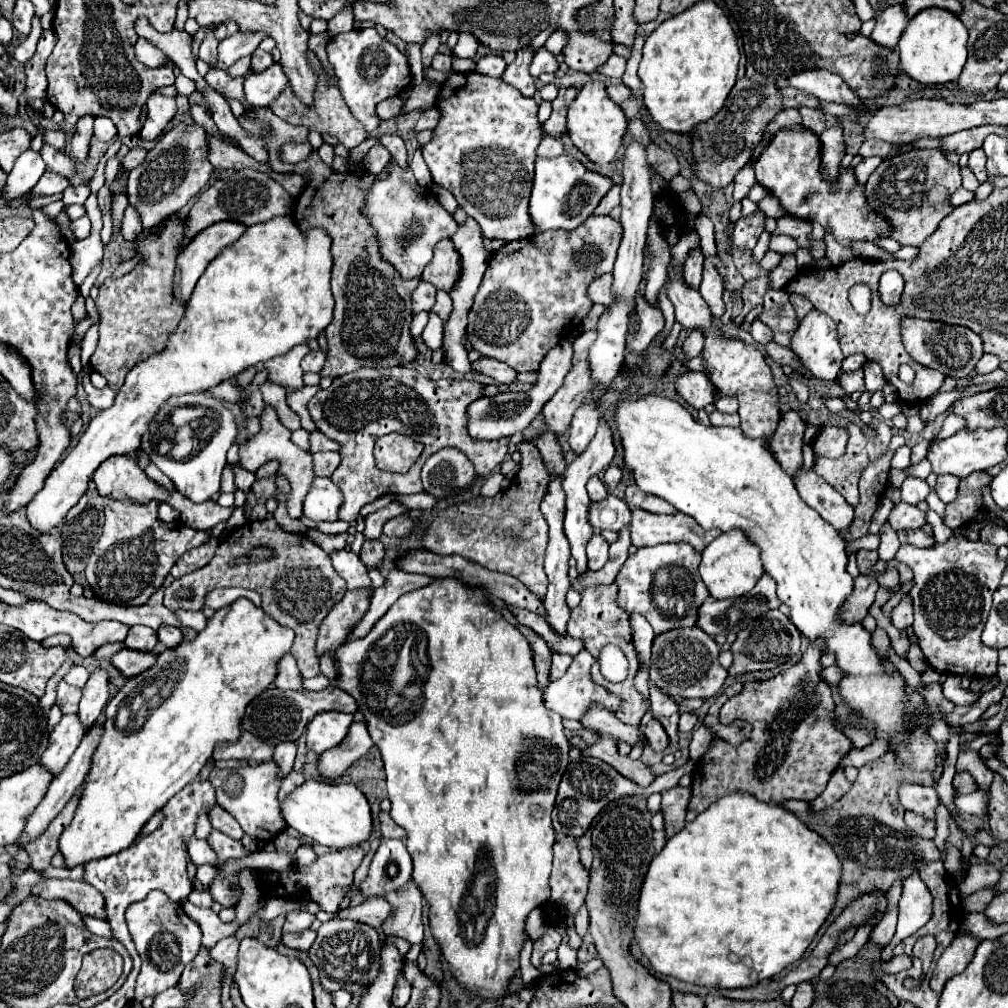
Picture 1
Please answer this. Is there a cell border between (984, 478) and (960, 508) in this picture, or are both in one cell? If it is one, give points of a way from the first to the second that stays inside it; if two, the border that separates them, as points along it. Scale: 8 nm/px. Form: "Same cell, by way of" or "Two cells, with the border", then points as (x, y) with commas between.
Same cell, by way of (971, 492)

